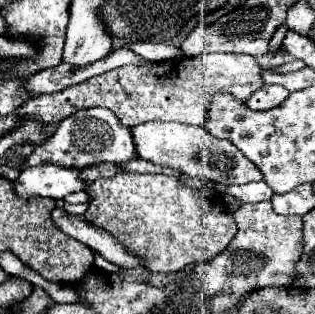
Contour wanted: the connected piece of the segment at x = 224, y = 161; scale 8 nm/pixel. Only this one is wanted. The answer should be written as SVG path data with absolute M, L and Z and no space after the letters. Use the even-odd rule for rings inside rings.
M150 121L132 127L132 139L136 145L136 153L140 159L168 165L186 173L190 177L224 183L224 185L242 185L250 181L262 181L260 169L248 161L230 141L212 137L204 127L192 127L184 123L166 123L166 121Z

